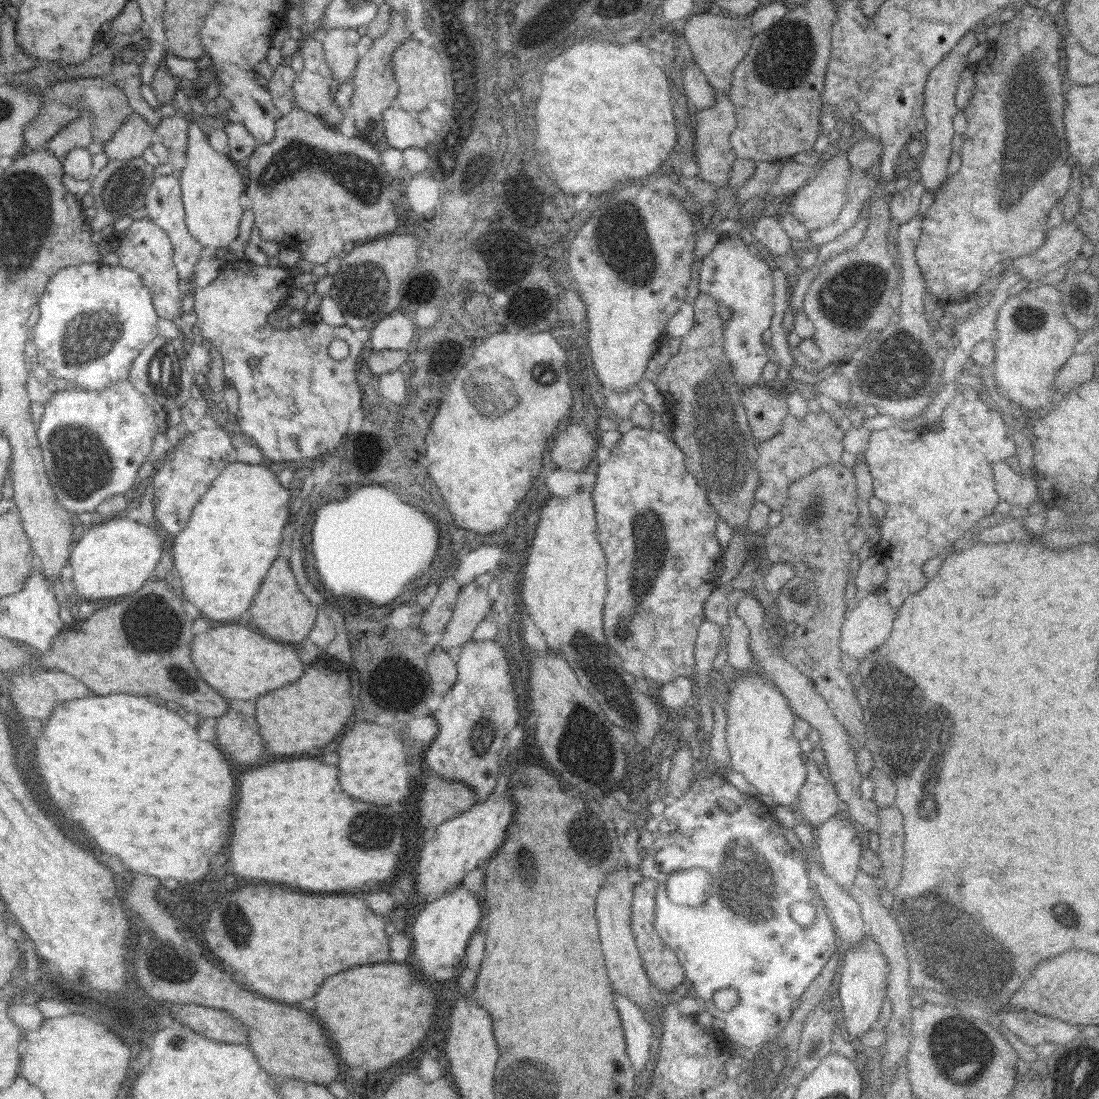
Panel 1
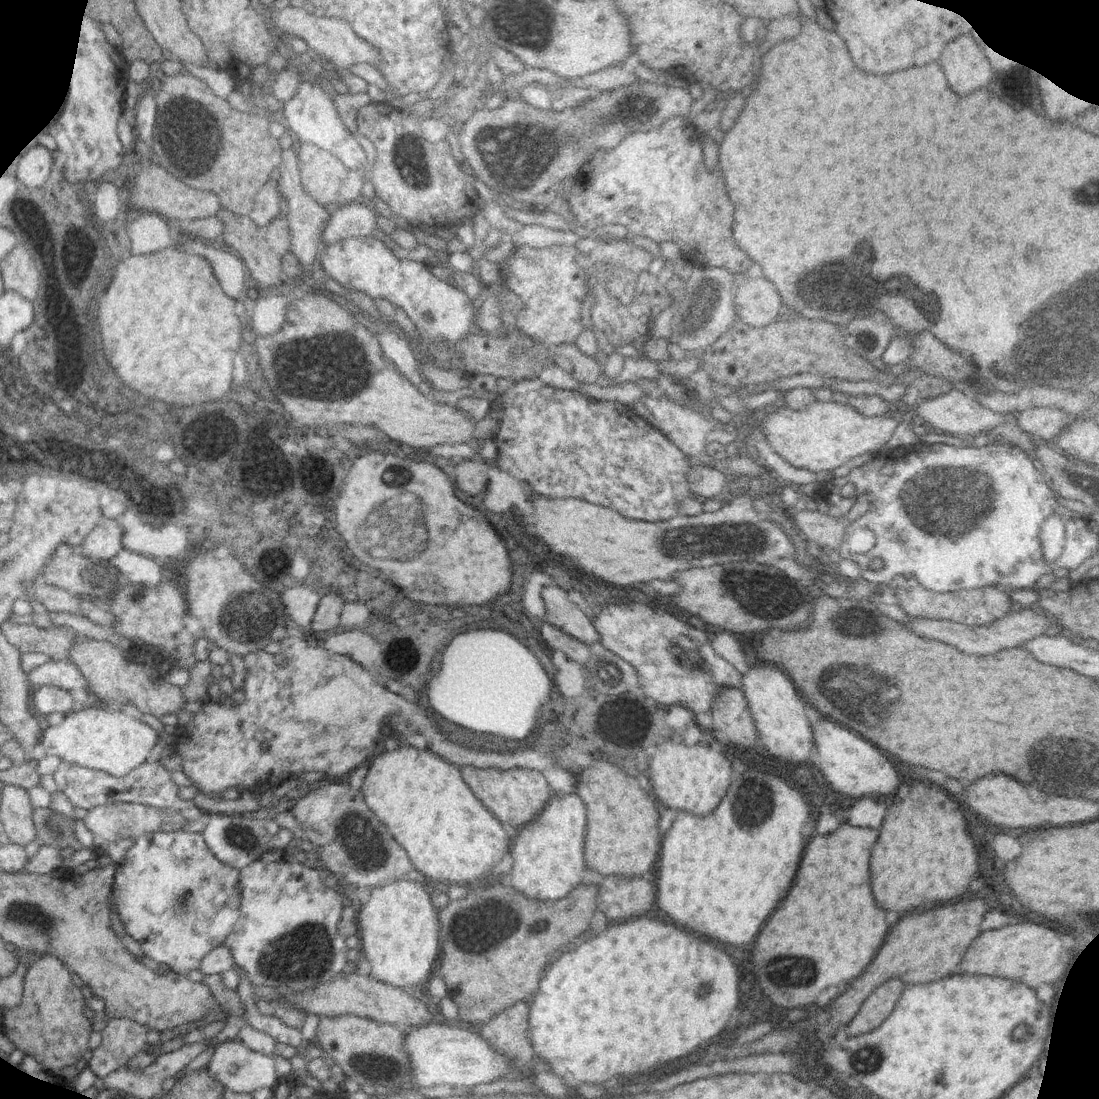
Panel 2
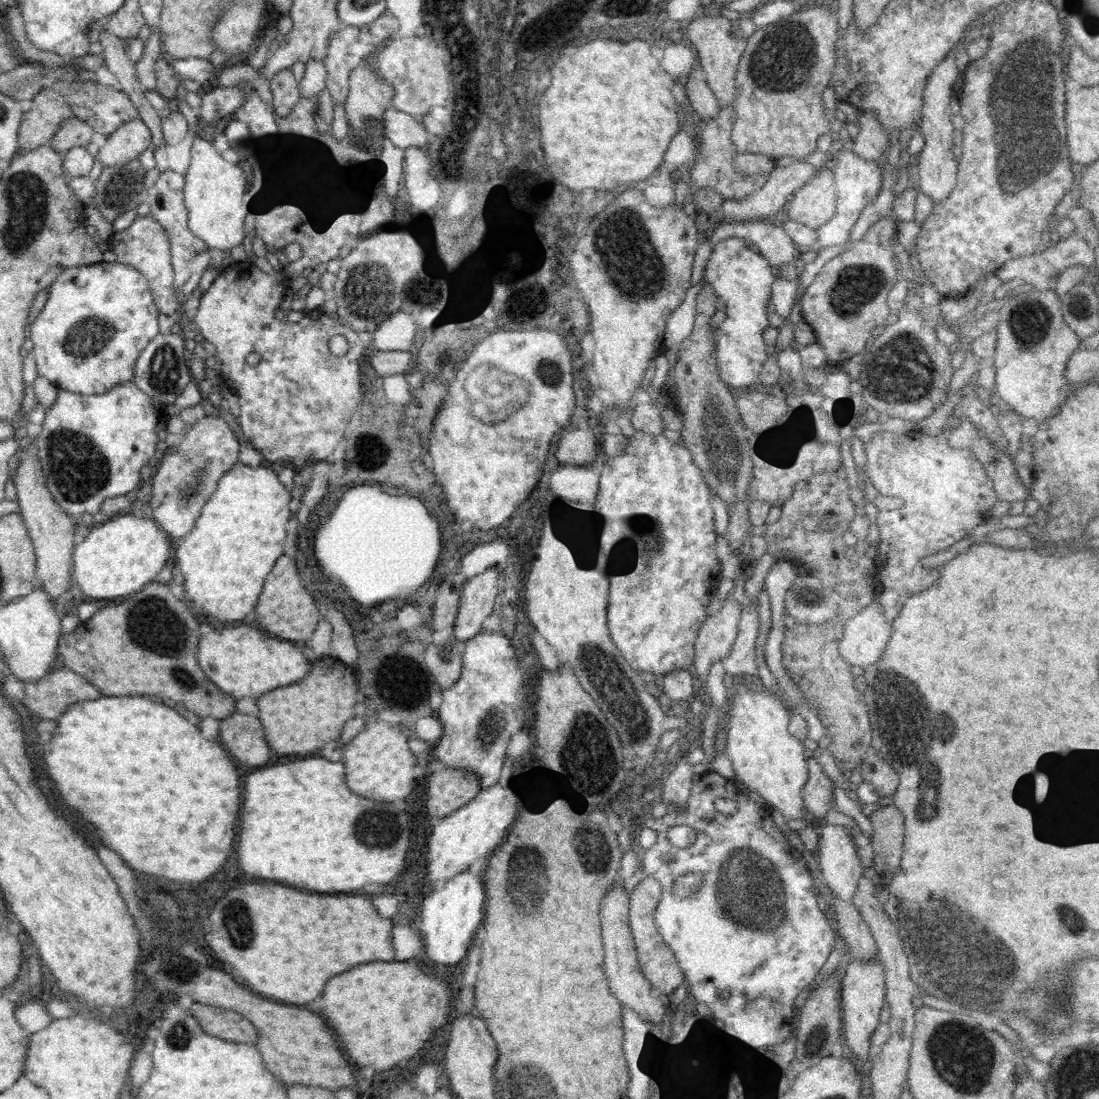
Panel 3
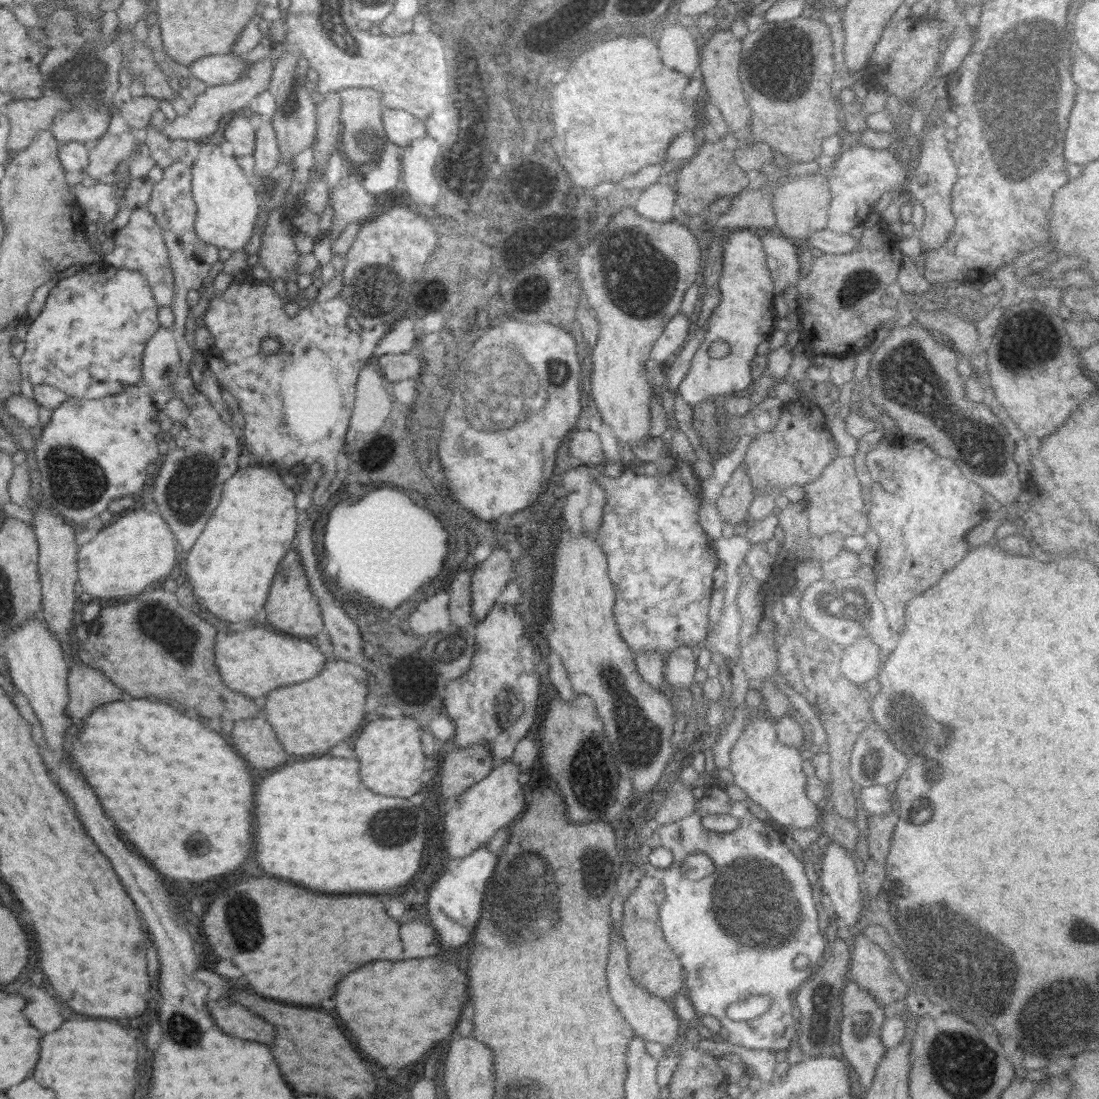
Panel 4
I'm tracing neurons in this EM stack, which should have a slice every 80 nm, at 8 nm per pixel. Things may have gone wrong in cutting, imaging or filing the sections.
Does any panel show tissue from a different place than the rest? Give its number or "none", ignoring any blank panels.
none

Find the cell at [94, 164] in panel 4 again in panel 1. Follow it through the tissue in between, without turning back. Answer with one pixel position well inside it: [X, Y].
[135, 137]

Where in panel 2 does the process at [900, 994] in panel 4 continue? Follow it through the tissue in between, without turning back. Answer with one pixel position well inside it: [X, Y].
[1043, 422]

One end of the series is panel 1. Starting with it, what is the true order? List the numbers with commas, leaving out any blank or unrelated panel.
1, 3, 2, 4

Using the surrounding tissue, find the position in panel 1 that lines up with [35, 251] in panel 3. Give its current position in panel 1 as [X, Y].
[35, 251]

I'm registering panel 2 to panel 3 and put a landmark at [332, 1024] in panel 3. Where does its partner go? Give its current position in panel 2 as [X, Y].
[913, 913]

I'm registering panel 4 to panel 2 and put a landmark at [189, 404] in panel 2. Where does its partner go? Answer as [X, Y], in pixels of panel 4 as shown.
[553, 158]

